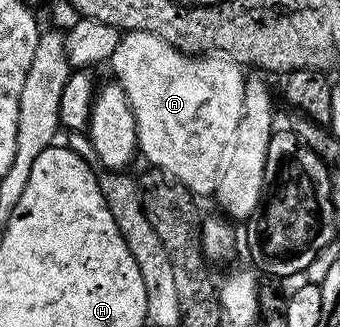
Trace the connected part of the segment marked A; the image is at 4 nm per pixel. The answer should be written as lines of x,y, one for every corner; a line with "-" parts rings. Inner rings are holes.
129,31
121,34
120,44
114,49
110,60
110,68
114,74
115,82
122,85
122,89
126,93
126,97
130,101
130,109
136,118
136,144
141,156
145,155
150,162
156,167
161,167
165,171
165,176
173,175
175,182
181,188
189,187
192,191
204,195
213,190
217,183
217,176
221,169
221,160
223,157
223,149
229,144
230,136
236,128
236,123
242,117
243,111
243,89
245,82
245,72
242,70
241,64
233,63
227,57
201,57
199,55
187,55
178,49
174,49
166,41
162,41
162,37
158,37
154,33
146,33
145,31

